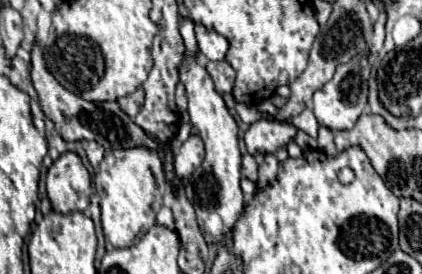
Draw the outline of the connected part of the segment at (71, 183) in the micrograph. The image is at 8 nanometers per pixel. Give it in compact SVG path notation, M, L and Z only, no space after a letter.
M62 153L46 177L48 199L56 213L84 211L92 197L90 173L76 153Z

